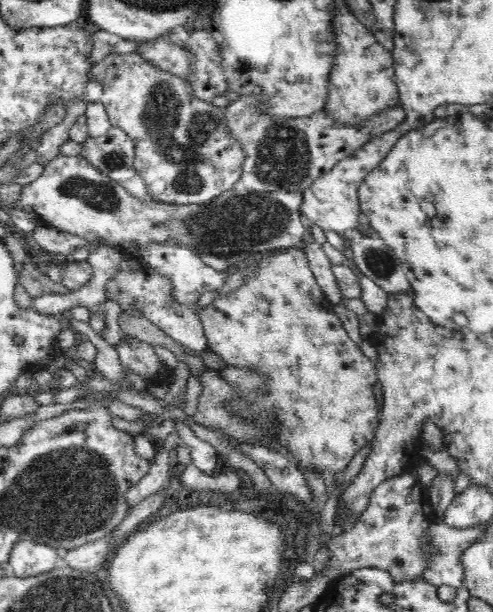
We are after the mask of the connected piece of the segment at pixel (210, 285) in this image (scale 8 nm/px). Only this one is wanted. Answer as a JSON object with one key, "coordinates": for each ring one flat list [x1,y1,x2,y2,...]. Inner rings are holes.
{"coordinates":[[171,239,167,243,152,243,151,241,149,247,139,248,137,257,141,259,143,265,149,265,159,275,171,280,172,301,175,303,195,302,203,293,220,289,227,277,227,273,205,265,195,251,175,239]]}

